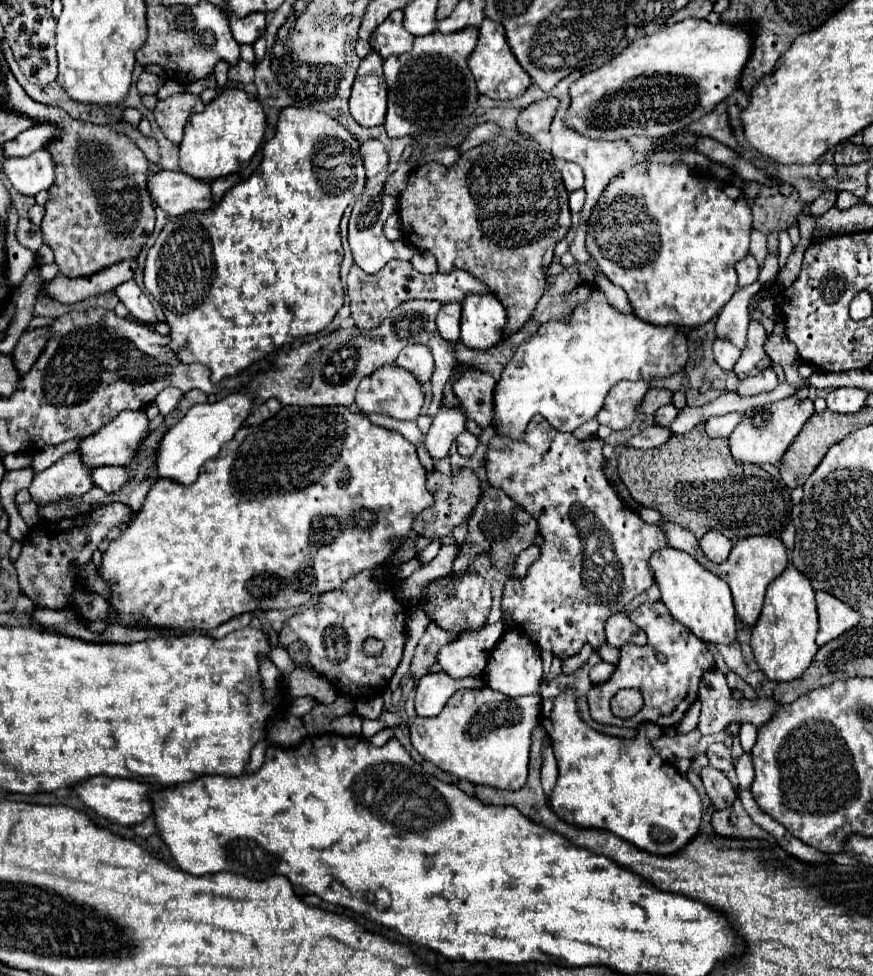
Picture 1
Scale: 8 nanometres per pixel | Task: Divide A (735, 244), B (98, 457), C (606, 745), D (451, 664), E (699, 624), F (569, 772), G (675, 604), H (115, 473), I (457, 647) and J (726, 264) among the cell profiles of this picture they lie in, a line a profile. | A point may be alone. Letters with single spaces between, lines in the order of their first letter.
A J
B
C F
D I
E G
H

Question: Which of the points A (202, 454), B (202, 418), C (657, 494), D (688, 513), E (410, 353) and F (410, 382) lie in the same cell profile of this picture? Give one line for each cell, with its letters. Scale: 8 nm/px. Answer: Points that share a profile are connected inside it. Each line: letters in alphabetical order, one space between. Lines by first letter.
A B
C D
E
F

